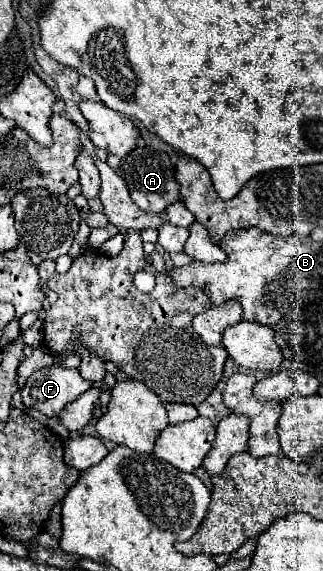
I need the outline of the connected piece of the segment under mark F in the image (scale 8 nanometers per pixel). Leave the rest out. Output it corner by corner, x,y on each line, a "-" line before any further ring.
48,366
38,368
28,378
22,390
22,402
28,408
42,412
44,416
58,416
68,402
74,402
80,394
92,388
92,382
84,380
76,368

